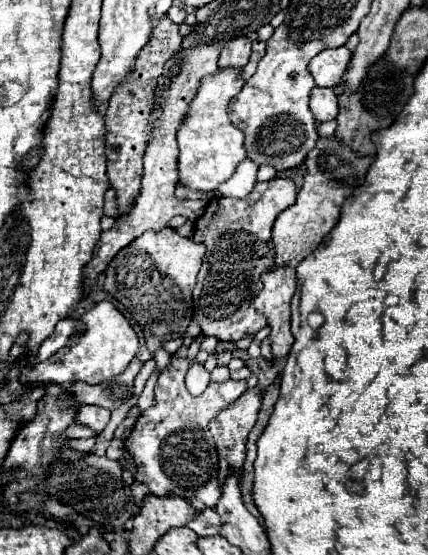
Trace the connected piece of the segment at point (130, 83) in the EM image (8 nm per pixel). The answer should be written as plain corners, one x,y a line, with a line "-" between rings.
162,16
148,38
148,44
136,56
130,74
116,86
114,94
110,96
106,108
106,128
108,128
106,156
108,156
108,178
112,188
118,192
120,216
124,216
132,208
132,202
126,200
124,196
134,200
136,194
140,192
142,162
144,162
144,152
148,146
146,144
148,130
150,130
148,124
150,124
150,114
156,108
154,92
158,88
158,78
164,74
166,60
170,60
180,48
182,48
182,36
178,32
178,24
174,24
168,16

